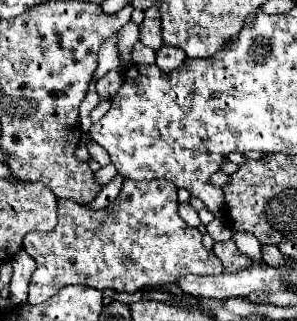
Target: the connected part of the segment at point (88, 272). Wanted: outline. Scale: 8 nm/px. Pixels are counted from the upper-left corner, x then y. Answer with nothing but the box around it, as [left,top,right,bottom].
[23,179,223,303]

